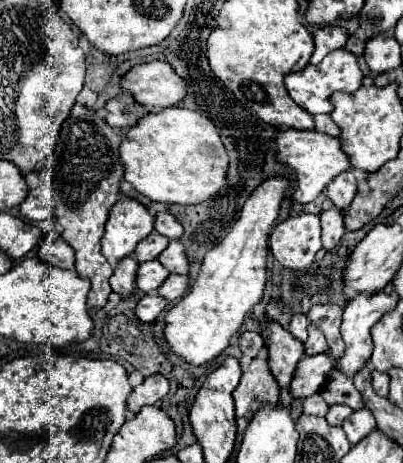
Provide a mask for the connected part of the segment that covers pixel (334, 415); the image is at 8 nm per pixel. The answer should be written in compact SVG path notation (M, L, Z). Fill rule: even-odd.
M334 404L334 406L330 406L330 410L326 414L326 420L328 420L330 426L340 426L344 422L344 418L350 416L350 412L352 412L352 408L346 408L342 404Z

